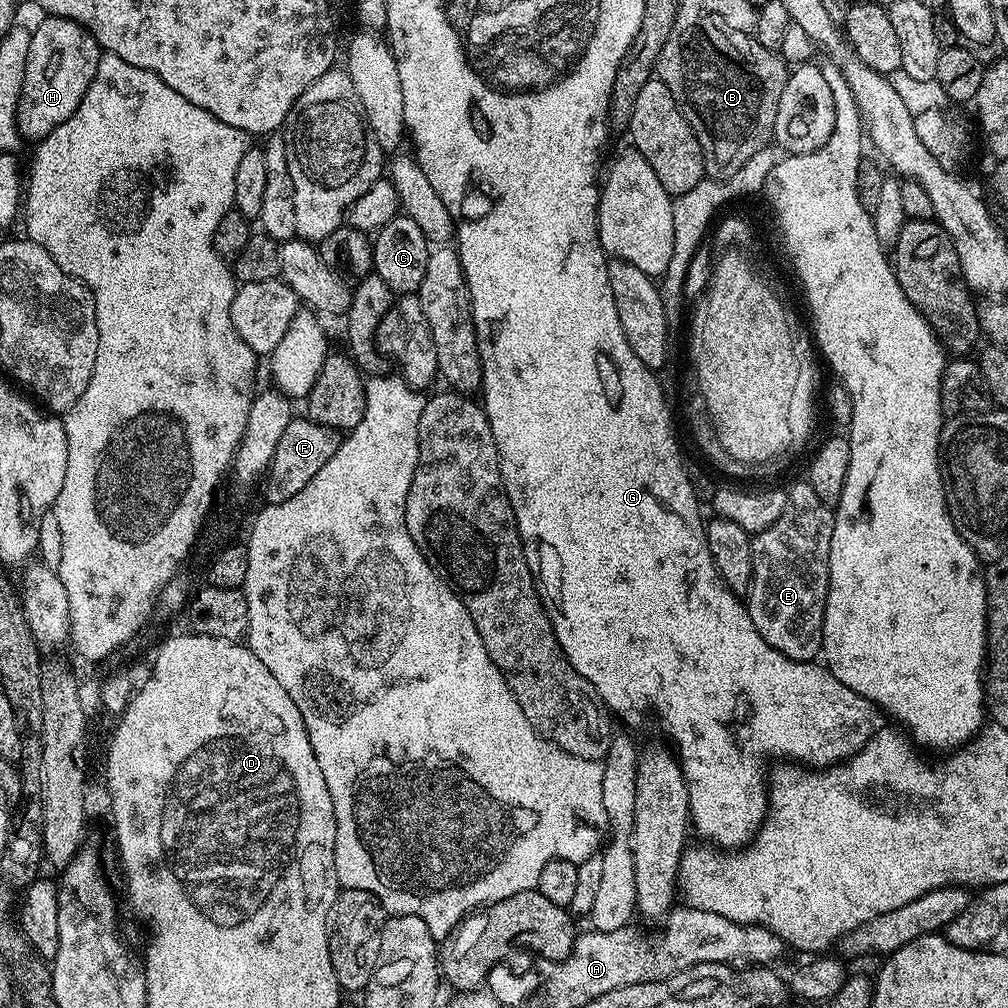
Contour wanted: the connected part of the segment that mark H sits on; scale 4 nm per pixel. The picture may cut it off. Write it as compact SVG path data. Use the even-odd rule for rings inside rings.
M50 15L43 19L40 25L32 28L30 54L26 54L25 77L16 108L19 135L31 142L45 140L78 110L102 55L100 43L78 22Z

